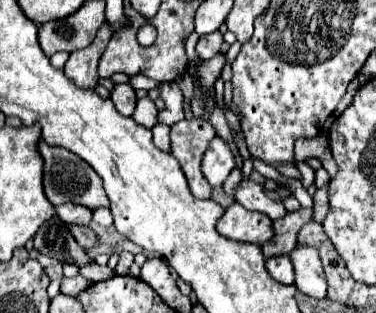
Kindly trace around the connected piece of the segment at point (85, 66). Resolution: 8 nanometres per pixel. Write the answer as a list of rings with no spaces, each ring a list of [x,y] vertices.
[[[106,21],[100,27],[94,41],[86,49],[70,53],[70,59],[64,65],[66,77],[72,79],[80,87],[92,87],[94,89],[98,83],[98,59],[100,59],[102,51],[106,49],[110,37],[112,37],[112,27]]]

